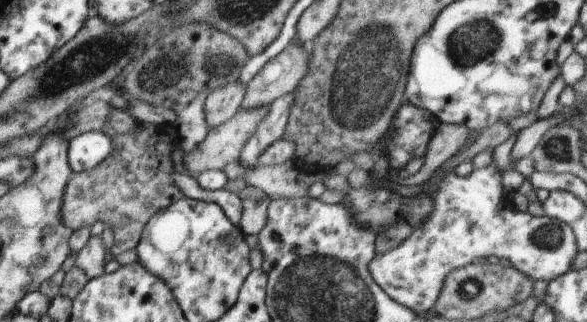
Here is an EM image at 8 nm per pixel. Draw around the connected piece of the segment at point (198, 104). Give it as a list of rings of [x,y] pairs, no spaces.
[[[209,92],[197,94],[181,112],[177,113],[175,125],[179,132],[181,149],[187,153],[195,150],[208,133],[208,124],[205,122],[203,106]]]

